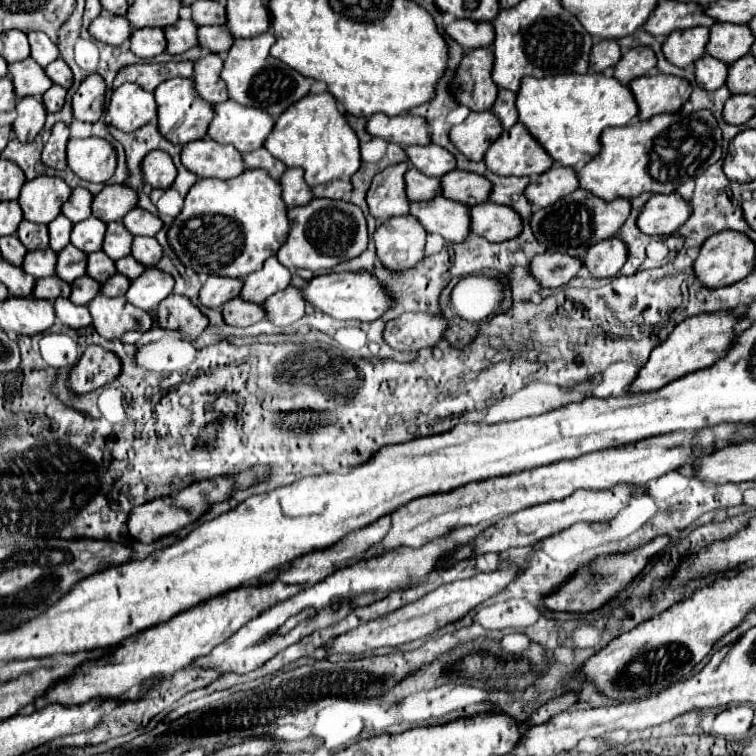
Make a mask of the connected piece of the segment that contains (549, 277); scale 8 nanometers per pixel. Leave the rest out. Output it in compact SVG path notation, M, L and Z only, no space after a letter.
M560 252L540 254L530 264L532 276L540 282L542 288L550 288L550 290L568 284L580 272L580 268L582 268L580 258L570 254L560 254Z

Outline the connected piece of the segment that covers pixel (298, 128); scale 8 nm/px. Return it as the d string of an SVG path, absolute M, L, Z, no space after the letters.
M330 92L308 94L286 110L266 140L266 150L288 168L298 166L306 174L310 186L326 184L340 178L352 178L360 170L360 142L356 132L350 128L346 116L338 110L338 102Z

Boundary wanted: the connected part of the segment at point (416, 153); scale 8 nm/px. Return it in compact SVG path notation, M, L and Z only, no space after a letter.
M430 144L430 146L410 146L406 148L408 160L412 166L422 170L428 176L442 178L450 170L456 168L456 158L446 148Z

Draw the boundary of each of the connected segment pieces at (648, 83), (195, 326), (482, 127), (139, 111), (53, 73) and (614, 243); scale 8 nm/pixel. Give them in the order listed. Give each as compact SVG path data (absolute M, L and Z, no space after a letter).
M670 74L636 78L630 82L630 90L638 102L640 118L650 118L660 112L680 112L692 94L688 80Z
M170 294L158 306L158 322L166 330L178 330L190 338L196 338L208 326L208 316L194 306L188 296Z
M492 110L470 112L470 116L450 130L456 148L470 160L482 160L492 142L502 134L502 122Z
M122 84L112 92L106 112L112 126L130 132L156 120L158 104L152 92L146 92L136 84Z
M62 58L54 60L52 64L48 64L46 66L46 74L58 86L64 86L64 88L70 88L72 86L72 80L74 80L72 70L70 70L70 66Z
M614 236L590 246L584 266L594 278L610 278L620 272L626 258L628 258L626 244L618 236Z

